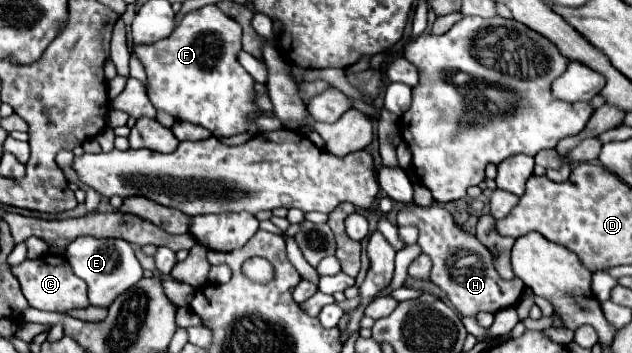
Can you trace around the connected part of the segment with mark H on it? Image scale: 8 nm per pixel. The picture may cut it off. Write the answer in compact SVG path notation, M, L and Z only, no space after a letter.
M414 203L404 205L398 213L398 225L414 225L420 229L418 245L422 253L426 253L434 267L432 267L432 281L448 295L454 309L462 315L476 315L480 311L496 313L500 309L512 307L524 293L524 283L516 277L512 281L502 279L494 269L494 259L482 243L464 233L458 225L454 225L452 215L438 205L432 207L418 207Z

